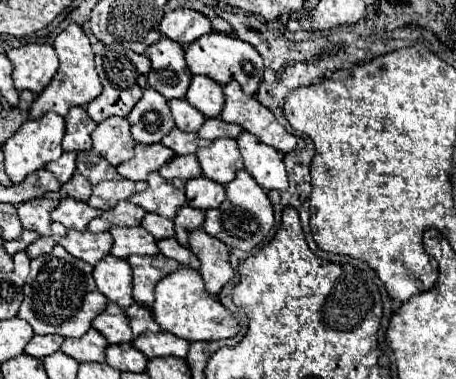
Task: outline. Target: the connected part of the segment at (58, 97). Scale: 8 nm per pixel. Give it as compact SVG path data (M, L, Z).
M71 22L55 38L55 44L53 46L55 46L57 56L59 56L59 70L53 76L53 80L49 82L49 86L31 104L29 114L31 114L33 120L41 118L45 112L57 112L59 116L65 118L73 106L83 106L83 104L95 100L101 94L101 82L97 78L97 70L95 70L95 62L93 62L93 52L91 52L89 38L85 36L85 32L75 22Z

